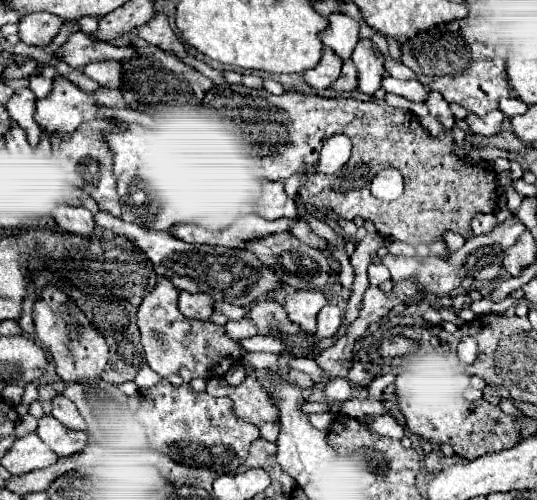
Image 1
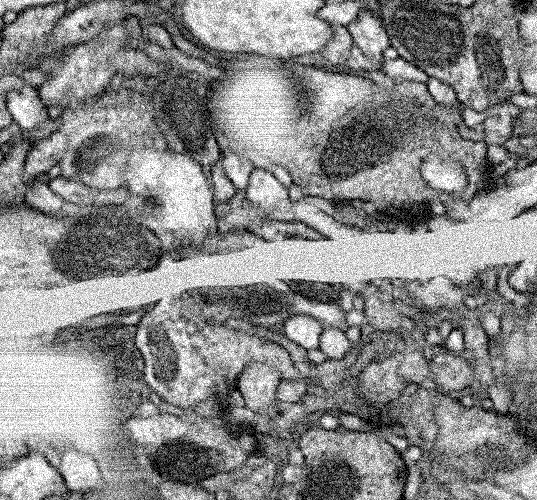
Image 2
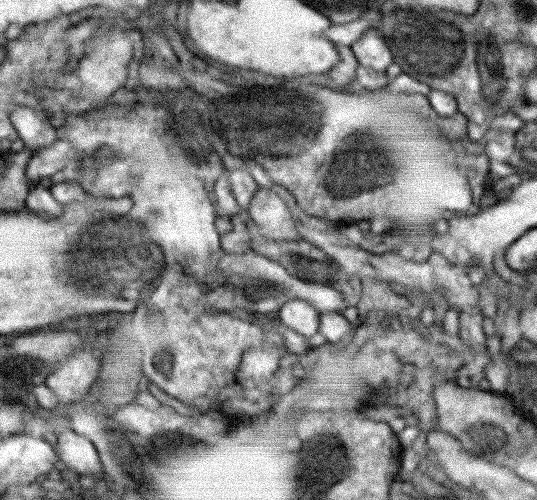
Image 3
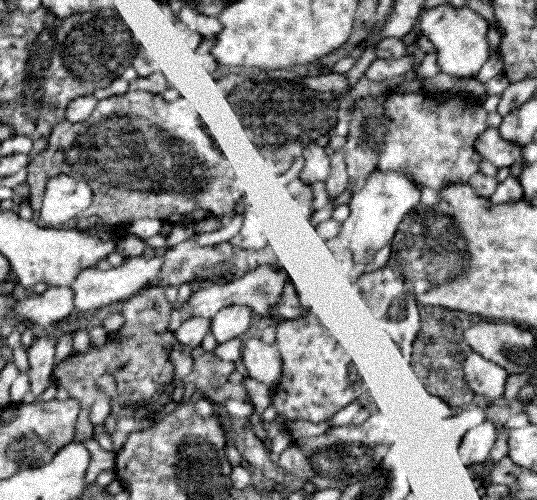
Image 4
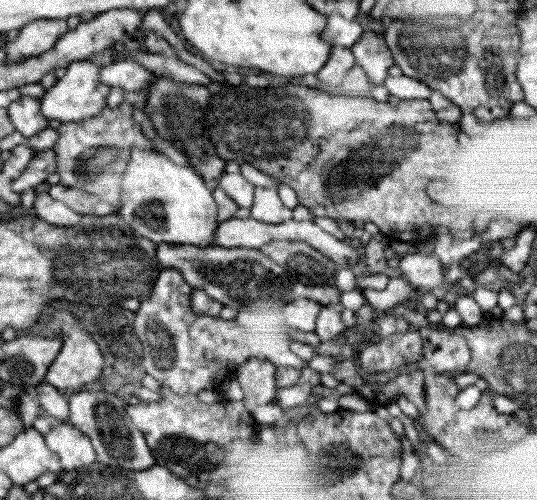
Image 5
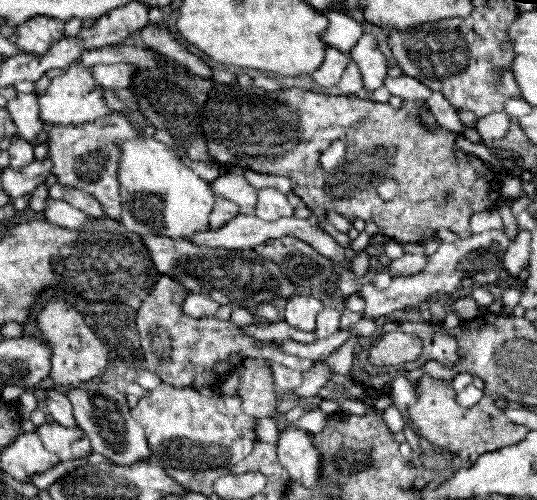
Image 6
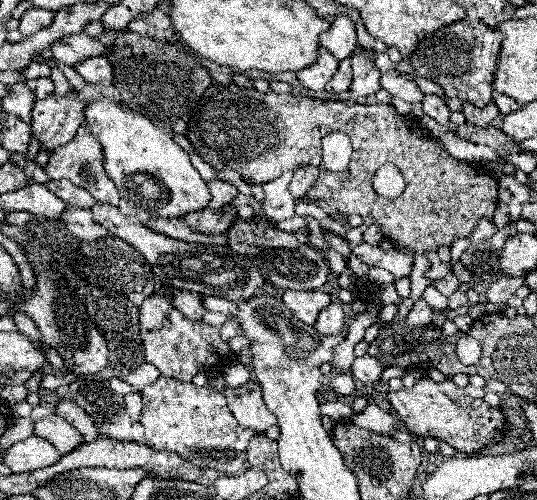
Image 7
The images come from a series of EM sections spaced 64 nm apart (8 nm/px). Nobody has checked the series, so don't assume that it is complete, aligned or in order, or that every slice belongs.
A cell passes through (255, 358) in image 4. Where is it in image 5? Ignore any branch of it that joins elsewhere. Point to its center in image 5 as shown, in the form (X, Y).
(257, 377)

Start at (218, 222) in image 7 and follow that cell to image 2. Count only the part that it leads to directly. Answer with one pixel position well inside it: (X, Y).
(224, 190)

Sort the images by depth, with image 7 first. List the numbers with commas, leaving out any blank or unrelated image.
7, 1, 6, 5, 2, 3, 4

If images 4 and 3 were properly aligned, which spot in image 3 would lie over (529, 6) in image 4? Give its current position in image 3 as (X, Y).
(41, 24)

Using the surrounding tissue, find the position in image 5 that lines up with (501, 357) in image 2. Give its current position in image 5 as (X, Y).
(497, 336)

